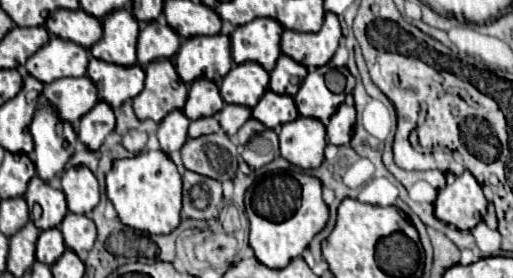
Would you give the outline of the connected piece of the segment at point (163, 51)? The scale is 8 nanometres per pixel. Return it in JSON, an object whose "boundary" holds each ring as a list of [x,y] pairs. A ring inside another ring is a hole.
{"boundary":[[[164,16],[144,24],[138,34],[138,64],[146,66],[154,60],[174,58],[180,48],[180,36],[168,26]]]}

